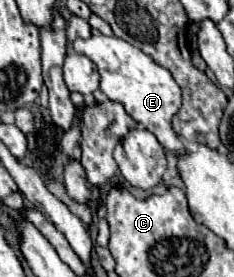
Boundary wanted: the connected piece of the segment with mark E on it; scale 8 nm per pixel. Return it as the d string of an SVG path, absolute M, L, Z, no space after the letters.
M93 35L89 39L75 39L73 41L75 53L87 55L99 69L101 75L101 93L107 95L111 101L117 101L125 107L125 111L145 129L155 133L157 141L165 151L171 151L173 155L181 157L187 153L187 147L181 143L179 135L173 129L173 117L177 115L181 107L181 89L177 87L175 79L171 77L165 67L157 65L149 55L145 55L141 49L125 43L117 37L105 37L105 35Z

